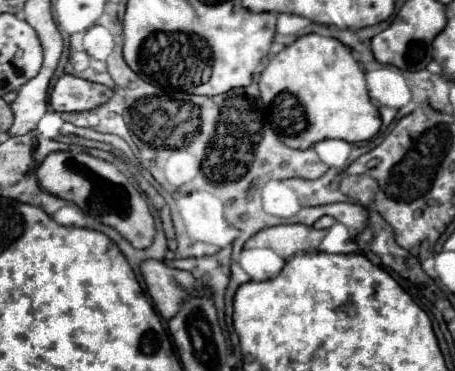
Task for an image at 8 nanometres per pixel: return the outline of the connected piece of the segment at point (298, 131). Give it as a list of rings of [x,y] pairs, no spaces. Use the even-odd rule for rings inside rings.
[[[307,34],[283,48],[263,70],[259,90],[271,114],[271,128],[289,148],[307,150],[327,138],[365,142],[381,128],[381,114],[369,98],[361,66],[335,38]]]

